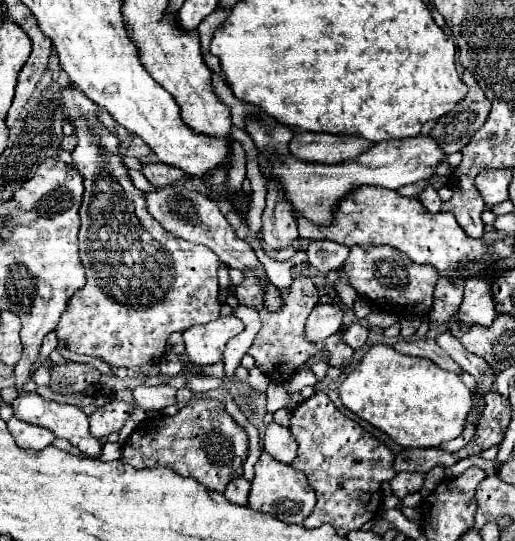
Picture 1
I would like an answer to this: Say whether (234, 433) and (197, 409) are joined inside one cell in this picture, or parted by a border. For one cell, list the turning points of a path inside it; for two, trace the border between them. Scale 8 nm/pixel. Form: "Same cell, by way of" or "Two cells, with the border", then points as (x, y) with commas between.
Same cell, by way of (211, 405)

